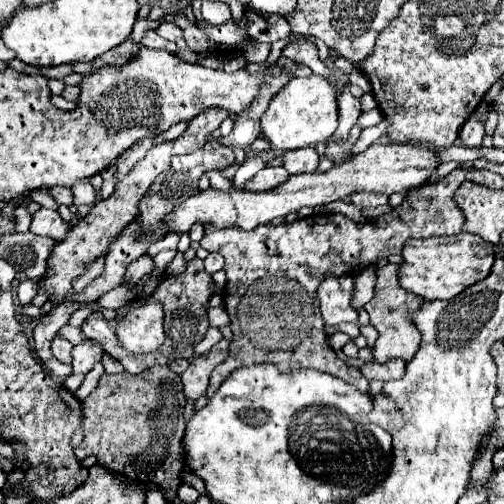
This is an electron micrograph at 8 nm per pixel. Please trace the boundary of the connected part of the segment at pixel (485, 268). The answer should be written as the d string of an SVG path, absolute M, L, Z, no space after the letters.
M461 231L453 237L427 237L427 239L409 239L403 247L403 263L399 271L399 283L403 289L433 301L433 299L453 299L467 287L489 277L495 255L493 243L487 243L479 235Z

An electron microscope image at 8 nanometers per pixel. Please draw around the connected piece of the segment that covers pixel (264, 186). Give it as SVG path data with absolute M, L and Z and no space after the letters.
M265 167L245 183L245 189L247 191L269 191L285 183L285 179L289 179L289 173L283 167Z

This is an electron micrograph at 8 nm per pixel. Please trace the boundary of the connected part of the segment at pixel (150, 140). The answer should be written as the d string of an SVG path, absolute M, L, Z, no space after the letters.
M157 133L157 135L153 135L153 137L147 137L147 139L141 139L141 143L129 147L129 149L117 159L117 175L115 175L117 181L123 179L123 177L135 167L135 163L141 161L141 159L147 155L147 151L149 151L153 145L157 145L157 137L159 137L159 135L161 135L161 133Z

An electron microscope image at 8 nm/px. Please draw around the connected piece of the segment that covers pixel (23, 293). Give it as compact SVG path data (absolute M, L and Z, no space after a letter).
M21 281L17 287L17 297L21 301L21 305L25 305L25 301L33 301L37 295L37 281Z

